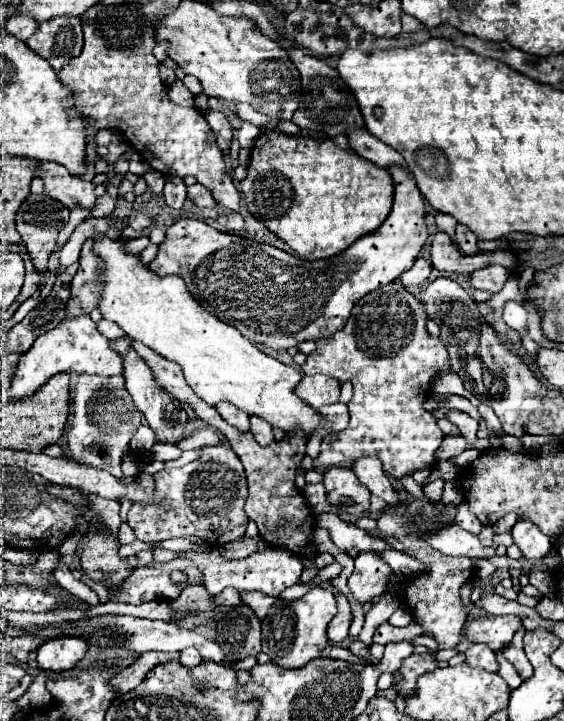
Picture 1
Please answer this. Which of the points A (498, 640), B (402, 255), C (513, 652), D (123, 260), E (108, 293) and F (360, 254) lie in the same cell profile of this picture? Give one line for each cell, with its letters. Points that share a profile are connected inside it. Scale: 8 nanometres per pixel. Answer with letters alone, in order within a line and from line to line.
A
B F
C
D E

